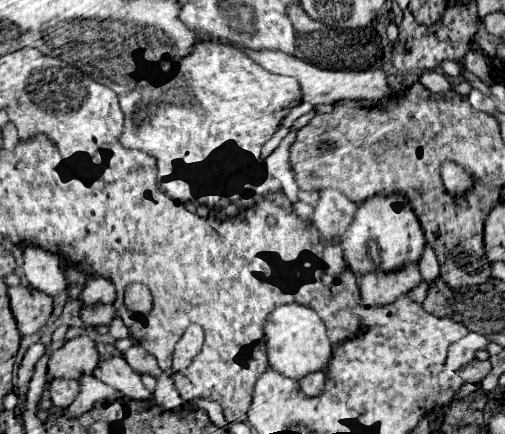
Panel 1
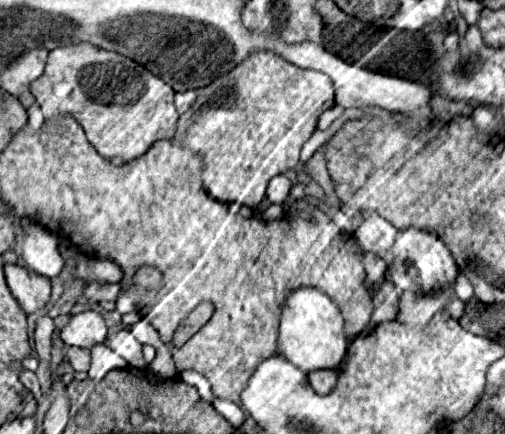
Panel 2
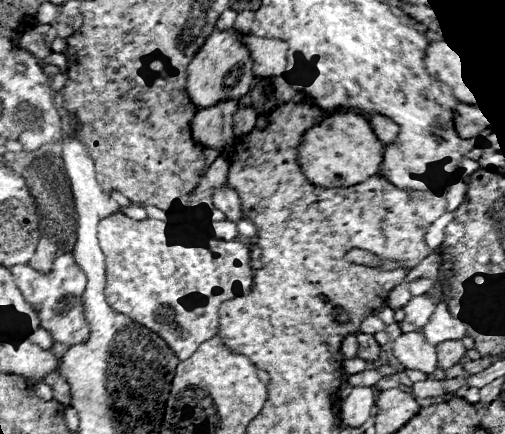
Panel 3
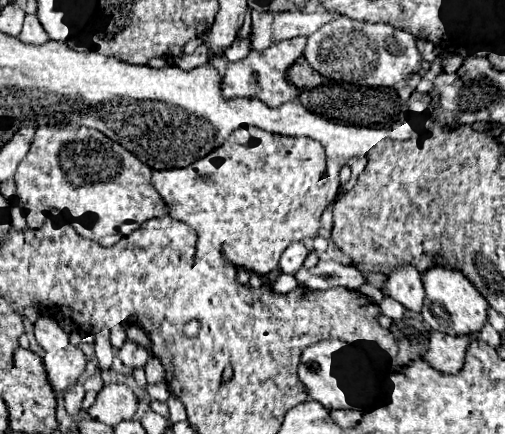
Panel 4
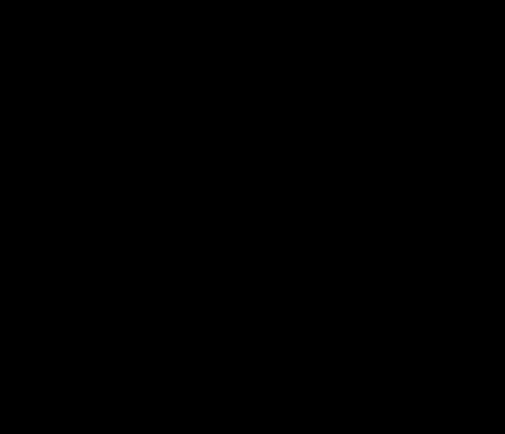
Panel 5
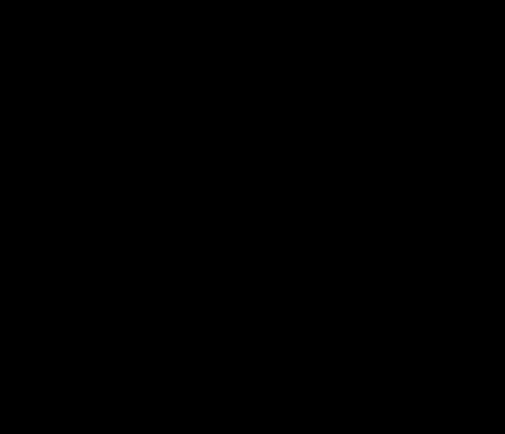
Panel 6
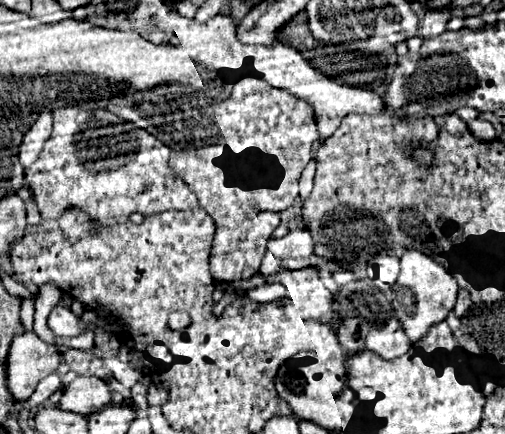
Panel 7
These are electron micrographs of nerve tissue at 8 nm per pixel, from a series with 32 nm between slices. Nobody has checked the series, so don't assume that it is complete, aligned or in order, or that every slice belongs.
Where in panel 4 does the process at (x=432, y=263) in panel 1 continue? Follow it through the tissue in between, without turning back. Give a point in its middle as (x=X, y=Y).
(x=495, y=319)

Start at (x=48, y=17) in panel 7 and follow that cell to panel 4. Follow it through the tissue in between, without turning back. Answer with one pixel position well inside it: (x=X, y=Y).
(x=33, y=32)

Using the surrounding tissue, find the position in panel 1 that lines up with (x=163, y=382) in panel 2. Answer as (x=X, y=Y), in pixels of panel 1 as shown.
(x=170, y=412)

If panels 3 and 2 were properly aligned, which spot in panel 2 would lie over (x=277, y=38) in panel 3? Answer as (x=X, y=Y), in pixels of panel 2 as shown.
(x=425, y=329)

